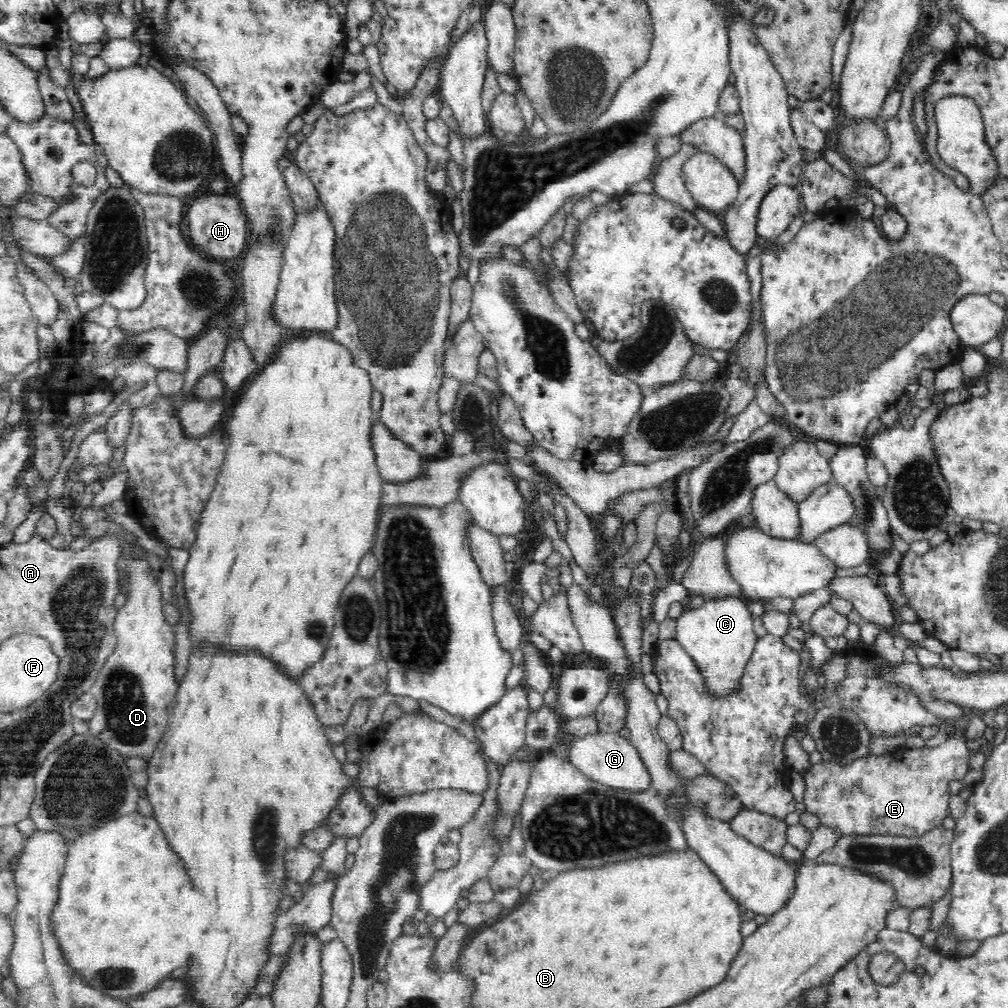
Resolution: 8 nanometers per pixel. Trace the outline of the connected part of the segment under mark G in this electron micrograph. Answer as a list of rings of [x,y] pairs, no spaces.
[[[561,716],[559,720],[558,741],[565,745],[565,758],[568,763],[578,769],[586,778],[615,789],[633,791],[644,790],[649,787],[649,774],[638,758],[636,749],[628,739],[619,733],[609,733],[598,730],[596,733],[576,735],[566,730],[568,718]]]

